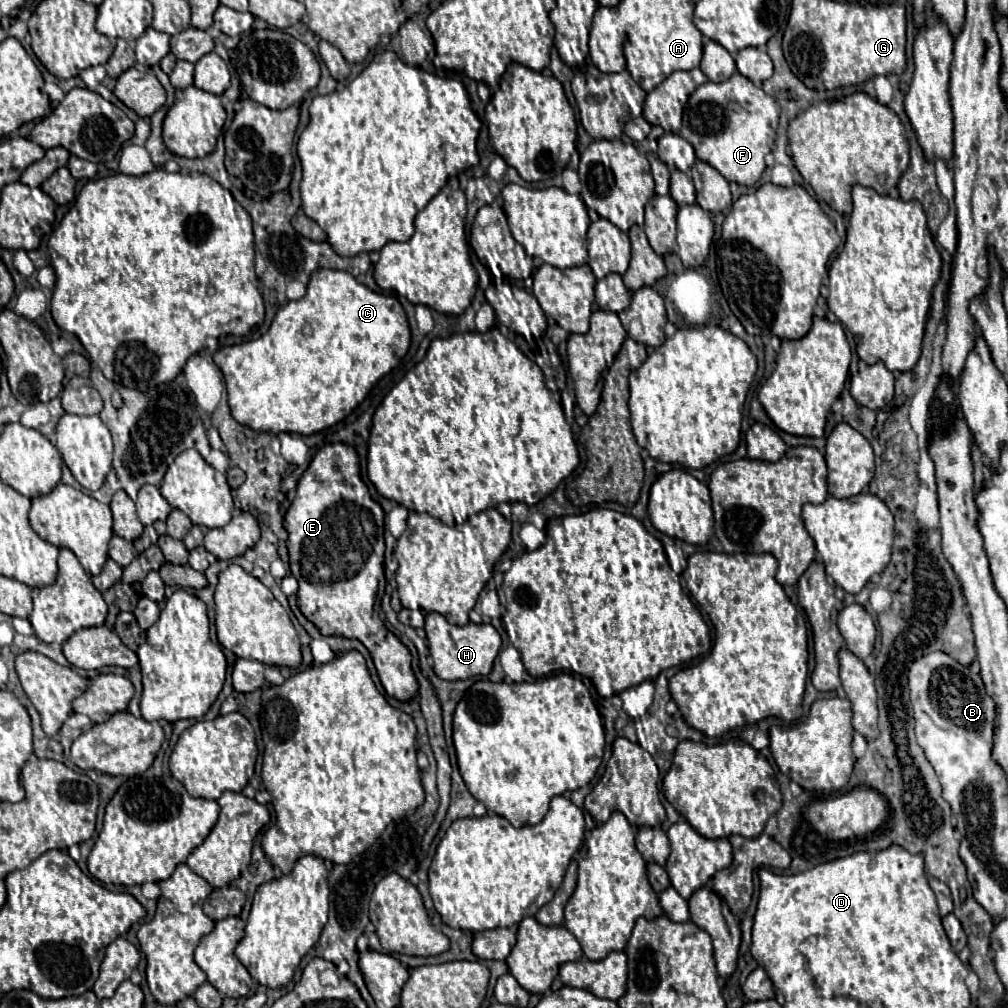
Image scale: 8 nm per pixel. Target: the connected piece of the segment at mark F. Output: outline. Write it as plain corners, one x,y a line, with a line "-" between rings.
735,73
723,83
707,81
693,91
683,111
679,135
693,145
697,159
713,165
727,181
753,187
765,171
765,157
775,145
779,113
781,109
771,95

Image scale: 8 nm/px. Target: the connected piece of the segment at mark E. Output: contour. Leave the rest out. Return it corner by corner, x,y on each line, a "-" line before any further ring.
335,443
325,445
313,457
309,469
297,483
295,499
285,513
285,529
289,533
287,549
289,549
289,565
291,575
299,583
297,605
301,613
321,631
321,635
341,635
347,639
361,641
375,663
379,679
387,691
387,695
399,701
411,701
419,693
419,683
411,669
411,653
409,649
383,625
379,619
379,601
381,587
385,587
383,575
383,519
385,513
375,503
367,491
367,485
359,475
359,459
351,445

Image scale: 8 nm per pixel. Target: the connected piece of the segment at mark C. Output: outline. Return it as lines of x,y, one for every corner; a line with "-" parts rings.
317,269
307,285
307,295
281,307
263,337
225,347
213,355
213,361
225,377
235,421
263,433
313,435
343,421
367,397
379,381
379,373
387,375
401,363
409,343
409,323
395,297
367,289
351,273

